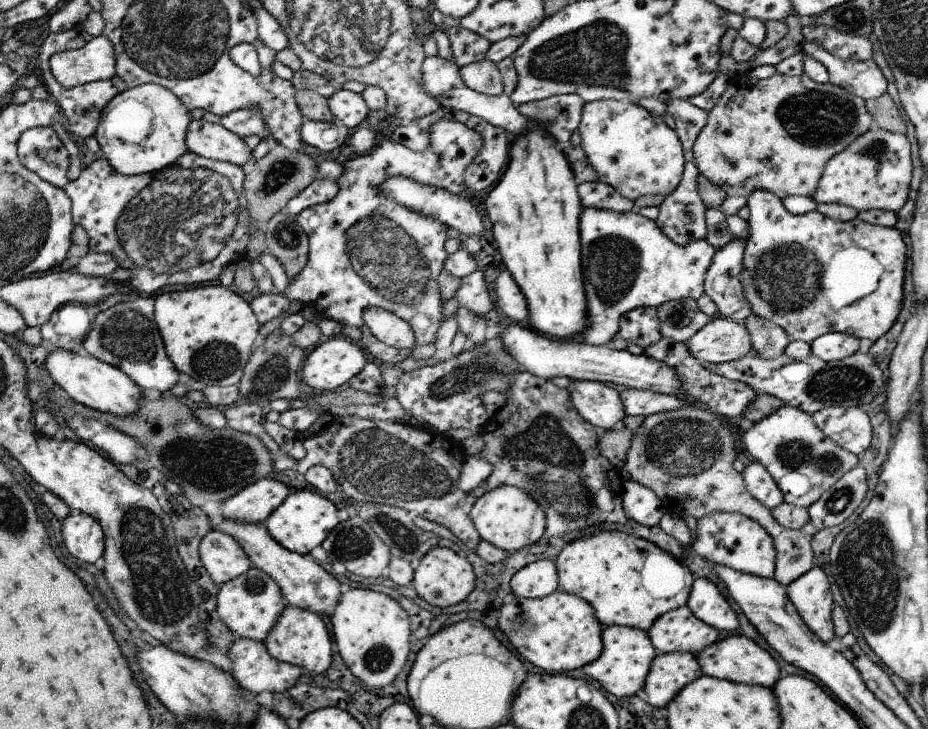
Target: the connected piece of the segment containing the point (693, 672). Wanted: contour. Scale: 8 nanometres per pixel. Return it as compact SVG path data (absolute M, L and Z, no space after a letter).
M682 652L658 654L642 688L646 703L659 709L666 708L686 684L700 676L702 668L694 655Z

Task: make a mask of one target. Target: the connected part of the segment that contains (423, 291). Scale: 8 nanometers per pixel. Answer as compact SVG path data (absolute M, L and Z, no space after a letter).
M440 118L438 122L434 122L434 126L430 126L430 146L424 152L414 152L386 138L374 146L372 152L344 162L346 172L339 182L341 192L338 196L332 202L306 208L296 216L302 230L305 230L309 236L309 260L300 270L300 274L289 280L290 284L284 295L289 301L298 301L310 306L323 319L334 320L344 327L355 326L360 329L363 334L362 350L366 350L366 354L370 354L371 359L379 366L402 362L411 356L412 350L387 346L370 333L363 320L364 310L370 306L382 308L408 322L416 340L414 347L434 343L436 332L443 322L442 307L445 303L438 293L436 280L449 256L444 247L444 243L449 239L449 228L430 216L422 216L414 210L408 210L400 206L397 200L384 196L380 192L380 184L390 176L399 175L412 178L418 184L444 188L450 190L450 194L460 195L460 192L466 190L464 170L472 164L472 160L478 156L480 150L482 150L482 136L476 130L464 126L462 122Z

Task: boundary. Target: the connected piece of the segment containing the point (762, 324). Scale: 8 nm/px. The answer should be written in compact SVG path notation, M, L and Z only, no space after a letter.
M755 316L753 320L746 320L744 326L750 334L750 342L754 349L753 353L757 356L770 359L785 354L784 350L789 339L786 332L778 324L770 322L766 318Z

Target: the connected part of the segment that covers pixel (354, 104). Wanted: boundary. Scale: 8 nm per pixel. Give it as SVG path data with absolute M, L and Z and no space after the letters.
M338 88L337 93L329 100L330 111L333 116L350 129L354 130L363 122L369 114L369 106L366 106L365 98L356 92Z

